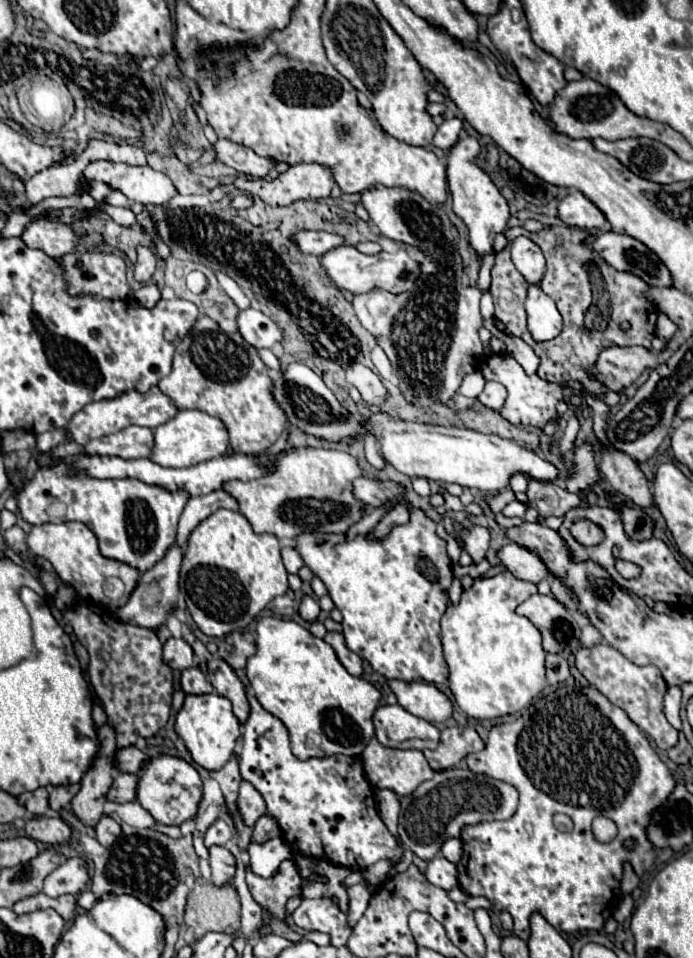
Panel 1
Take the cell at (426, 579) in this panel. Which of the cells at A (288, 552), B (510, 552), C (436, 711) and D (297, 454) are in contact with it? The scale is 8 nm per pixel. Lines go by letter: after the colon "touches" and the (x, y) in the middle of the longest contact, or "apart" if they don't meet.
A: touches (298, 553)
B: apart
C: touches (415, 680)
D: touches (317, 531)

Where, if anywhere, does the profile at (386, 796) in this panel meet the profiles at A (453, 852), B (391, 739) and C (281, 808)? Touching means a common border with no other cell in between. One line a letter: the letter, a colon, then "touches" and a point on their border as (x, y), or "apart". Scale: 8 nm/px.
A: apart
B: apart
C: touches (381, 819)

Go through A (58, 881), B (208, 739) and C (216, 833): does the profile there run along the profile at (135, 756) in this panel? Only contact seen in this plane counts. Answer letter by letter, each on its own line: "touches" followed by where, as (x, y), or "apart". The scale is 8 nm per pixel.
A: apart
B: apart
C: apart

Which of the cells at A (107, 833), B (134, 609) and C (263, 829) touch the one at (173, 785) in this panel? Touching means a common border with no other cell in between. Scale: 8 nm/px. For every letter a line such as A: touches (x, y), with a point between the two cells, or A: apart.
A: apart
B: apart
C: apart

